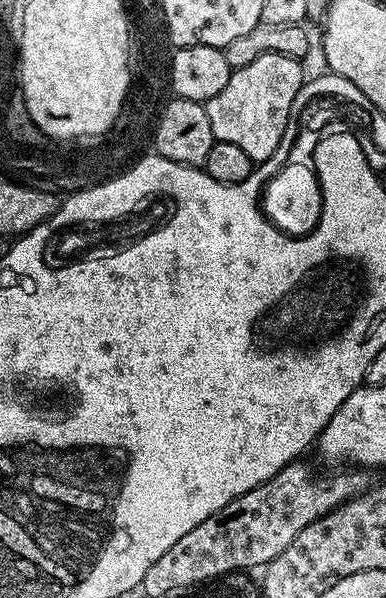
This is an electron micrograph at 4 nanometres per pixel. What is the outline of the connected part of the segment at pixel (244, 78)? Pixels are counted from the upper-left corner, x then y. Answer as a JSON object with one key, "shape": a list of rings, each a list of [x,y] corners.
{"shape":[[[262,54],[250,66],[235,69],[230,82],[204,104],[213,141],[231,142],[254,162],[270,158],[278,150],[282,134],[286,134],[290,106],[294,106],[294,98],[298,98],[298,90],[306,79],[304,66],[299,60],[286,58],[286,54]]]}

